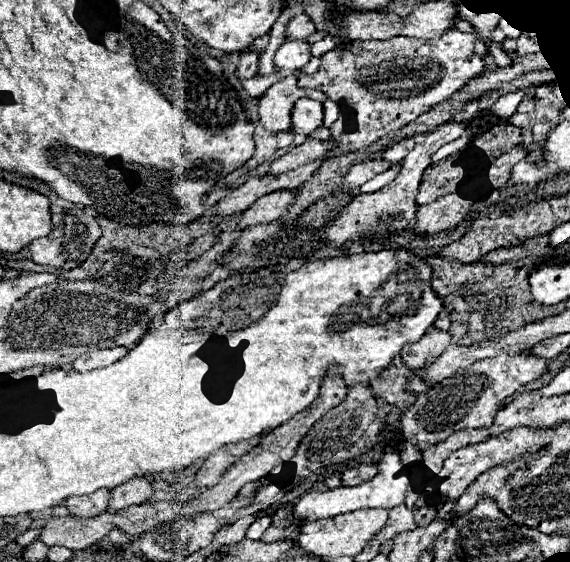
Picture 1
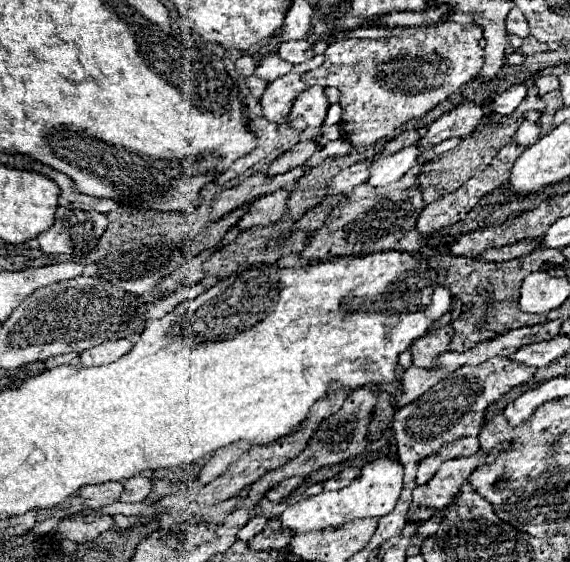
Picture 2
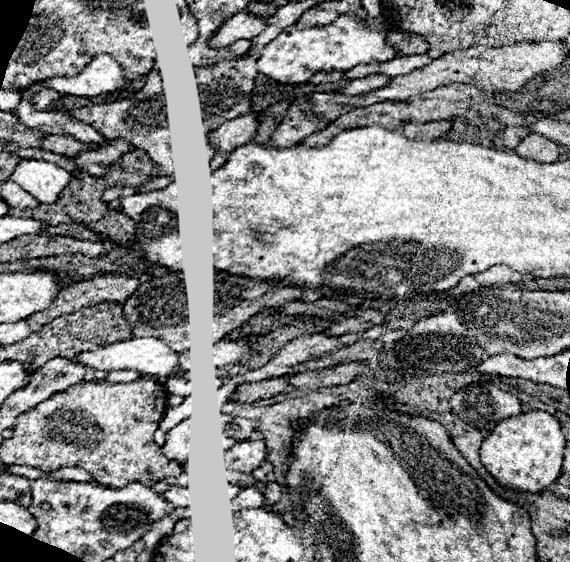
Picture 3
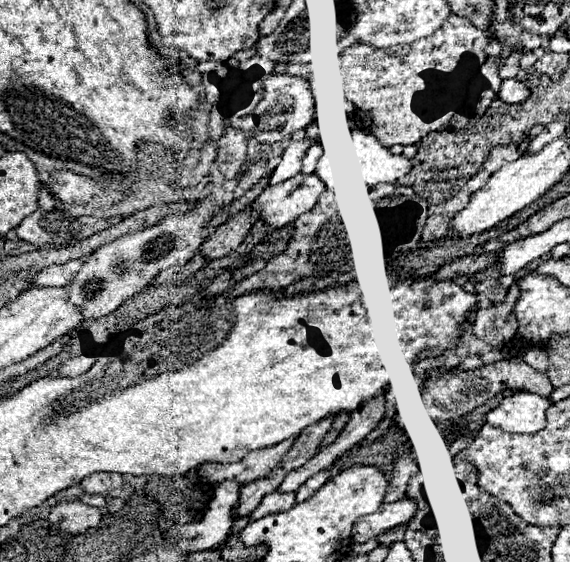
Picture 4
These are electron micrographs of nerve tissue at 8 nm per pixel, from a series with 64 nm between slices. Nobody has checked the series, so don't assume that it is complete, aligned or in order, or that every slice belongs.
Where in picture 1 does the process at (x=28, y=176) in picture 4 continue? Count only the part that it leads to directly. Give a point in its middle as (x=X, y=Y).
(x=4, y=216)

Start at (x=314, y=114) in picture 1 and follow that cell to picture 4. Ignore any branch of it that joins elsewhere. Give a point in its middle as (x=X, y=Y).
(x=288, y=106)

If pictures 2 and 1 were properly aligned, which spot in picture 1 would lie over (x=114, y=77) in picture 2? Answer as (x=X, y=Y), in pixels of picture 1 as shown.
(x=106, y=83)

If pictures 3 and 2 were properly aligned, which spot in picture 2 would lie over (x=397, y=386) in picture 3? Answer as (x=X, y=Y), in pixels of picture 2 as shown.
(x=158, y=214)

